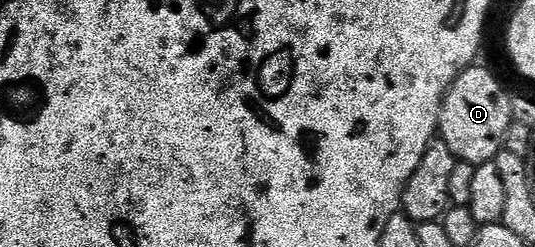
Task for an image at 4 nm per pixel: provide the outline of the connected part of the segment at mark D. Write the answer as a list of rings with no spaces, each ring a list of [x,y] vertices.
[[[475,68],[464,69],[443,97],[437,133],[456,159],[477,166],[494,161],[501,152],[505,145],[503,140],[513,126],[513,118],[512,94],[503,90],[502,83],[489,70]]]

